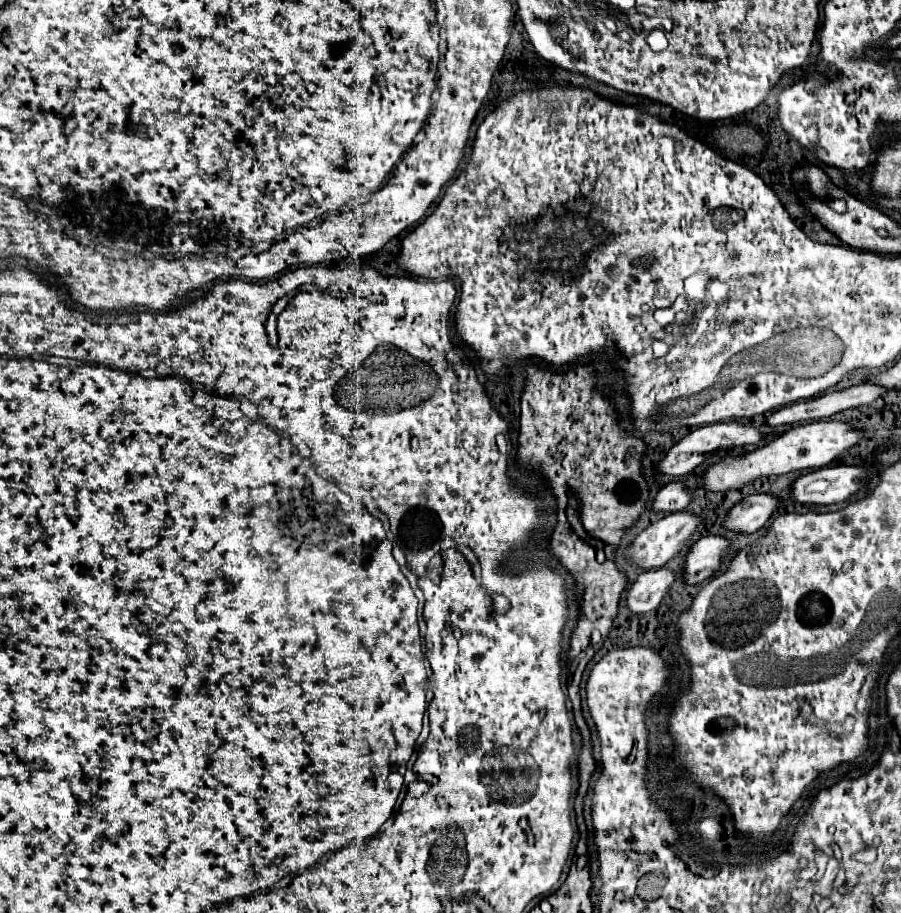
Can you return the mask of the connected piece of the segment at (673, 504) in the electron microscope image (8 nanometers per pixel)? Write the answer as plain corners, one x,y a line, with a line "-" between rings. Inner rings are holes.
671,482
659,490
653,502
653,508
663,512
679,512
679,510
685,510
689,502
691,502
691,494
685,482

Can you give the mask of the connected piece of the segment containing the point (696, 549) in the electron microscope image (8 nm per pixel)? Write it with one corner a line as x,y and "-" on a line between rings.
705,536
695,542
685,558
687,584
701,584
721,568
721,558
731,542
725,536

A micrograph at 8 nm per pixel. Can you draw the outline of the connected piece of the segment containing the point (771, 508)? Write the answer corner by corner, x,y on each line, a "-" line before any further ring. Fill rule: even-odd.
773,494
747,496
729,510
729,516
725,518
723,526
727,530
743,532
743,534
757,532
771,520
771,516
777,512
779,506
781,506
781,500

